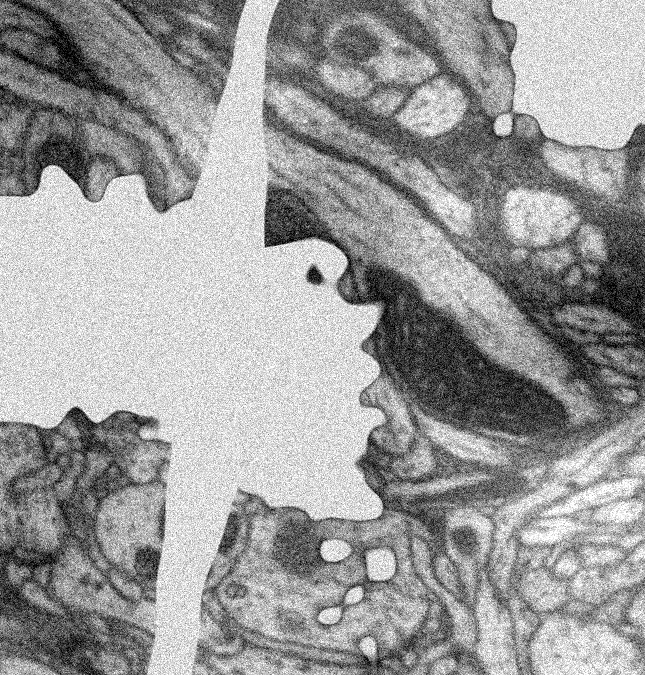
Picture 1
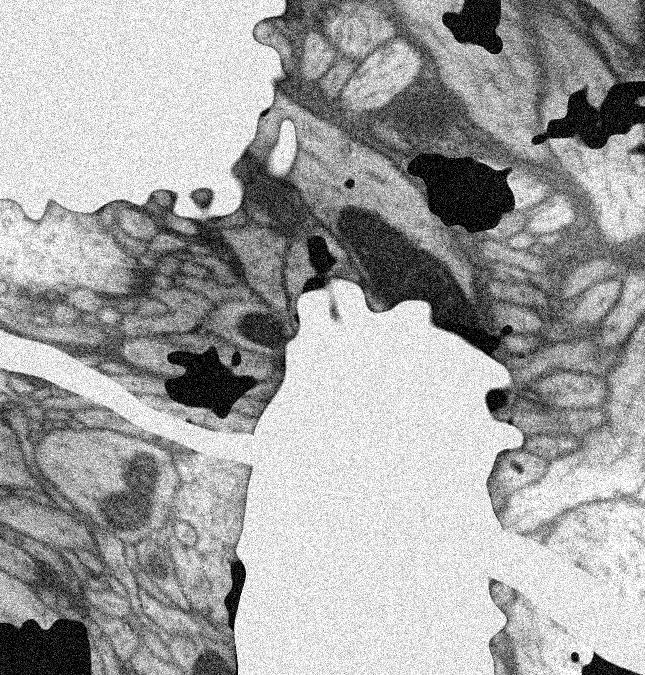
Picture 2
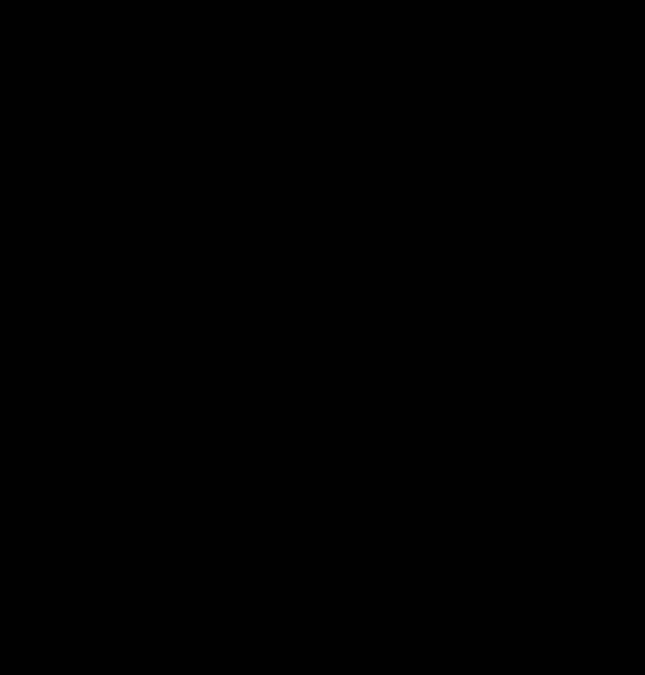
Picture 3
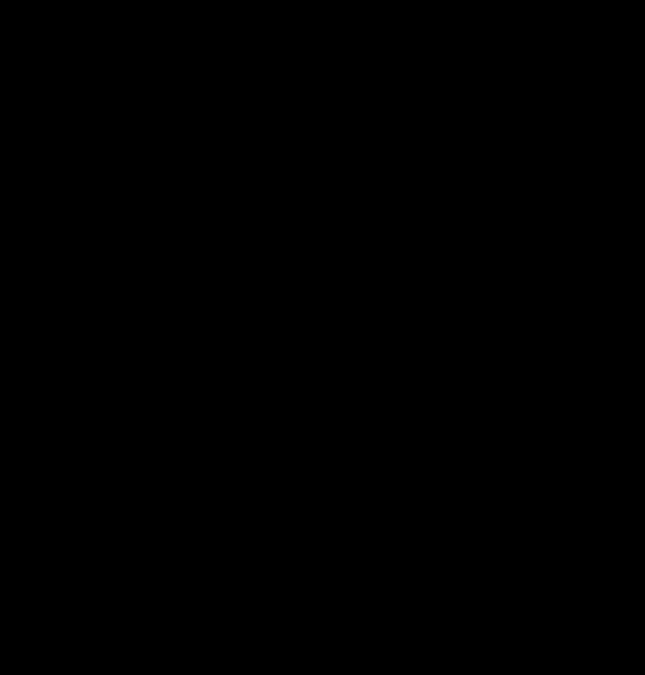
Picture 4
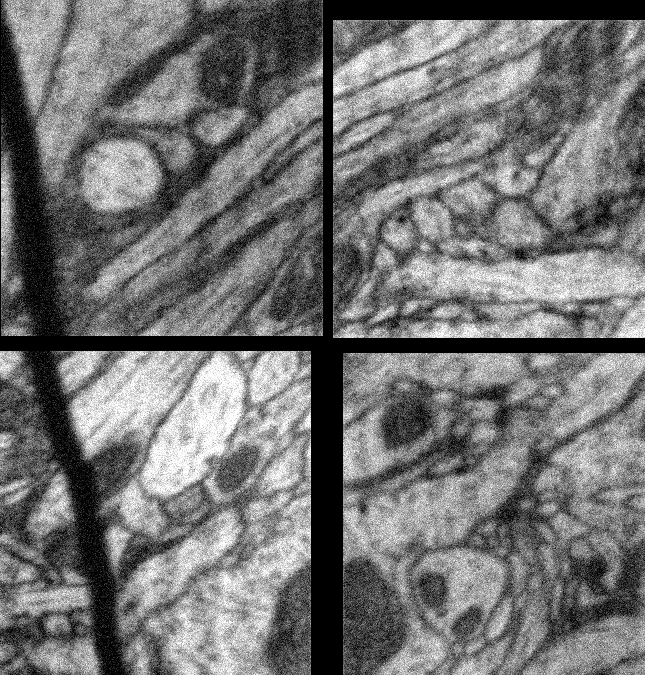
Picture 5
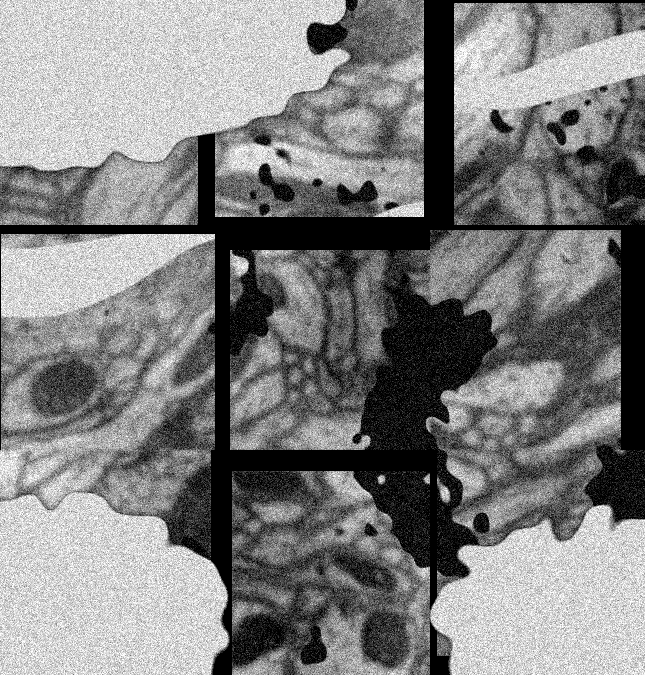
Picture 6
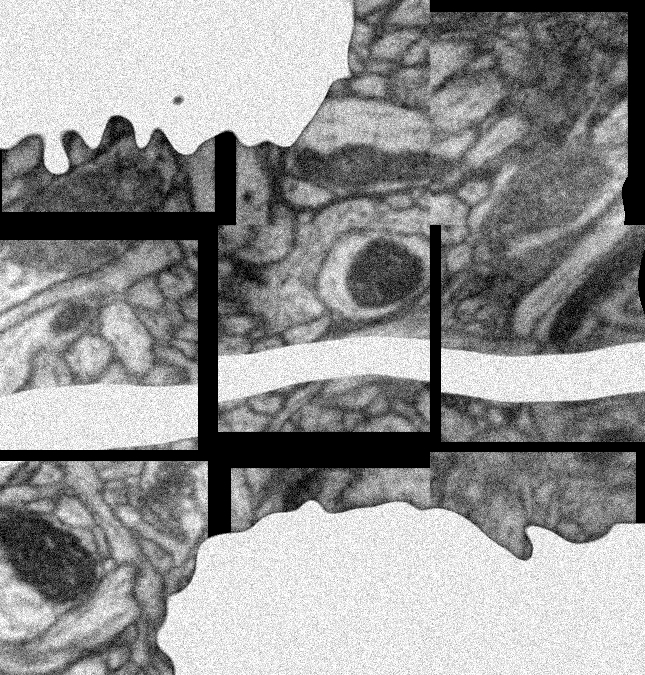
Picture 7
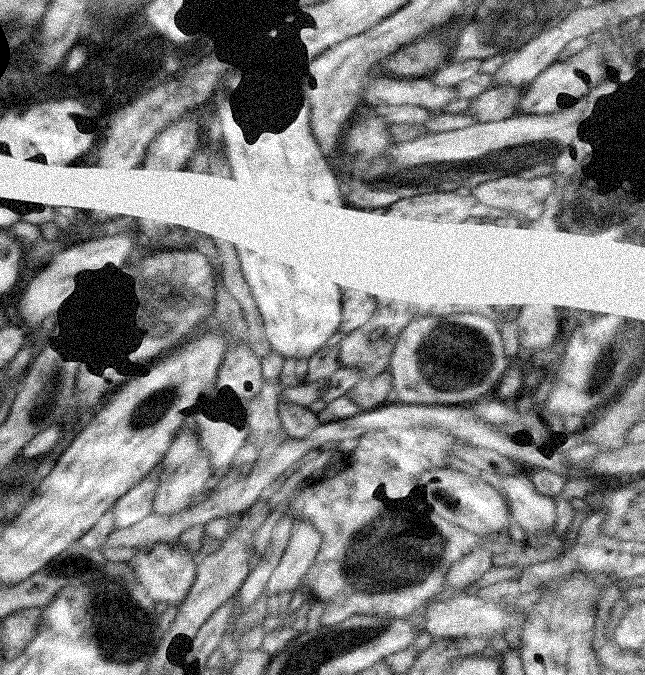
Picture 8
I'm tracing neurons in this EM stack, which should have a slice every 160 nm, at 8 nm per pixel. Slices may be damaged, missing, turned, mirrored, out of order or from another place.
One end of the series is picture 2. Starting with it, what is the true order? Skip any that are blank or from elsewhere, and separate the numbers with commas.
2, 1, 5, 6, 8, 7

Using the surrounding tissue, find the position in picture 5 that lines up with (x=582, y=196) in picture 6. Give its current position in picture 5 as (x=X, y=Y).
(x=166, y=512)

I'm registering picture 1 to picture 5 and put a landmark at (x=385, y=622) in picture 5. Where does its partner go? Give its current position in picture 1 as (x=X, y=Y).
(x=275, y=551)

